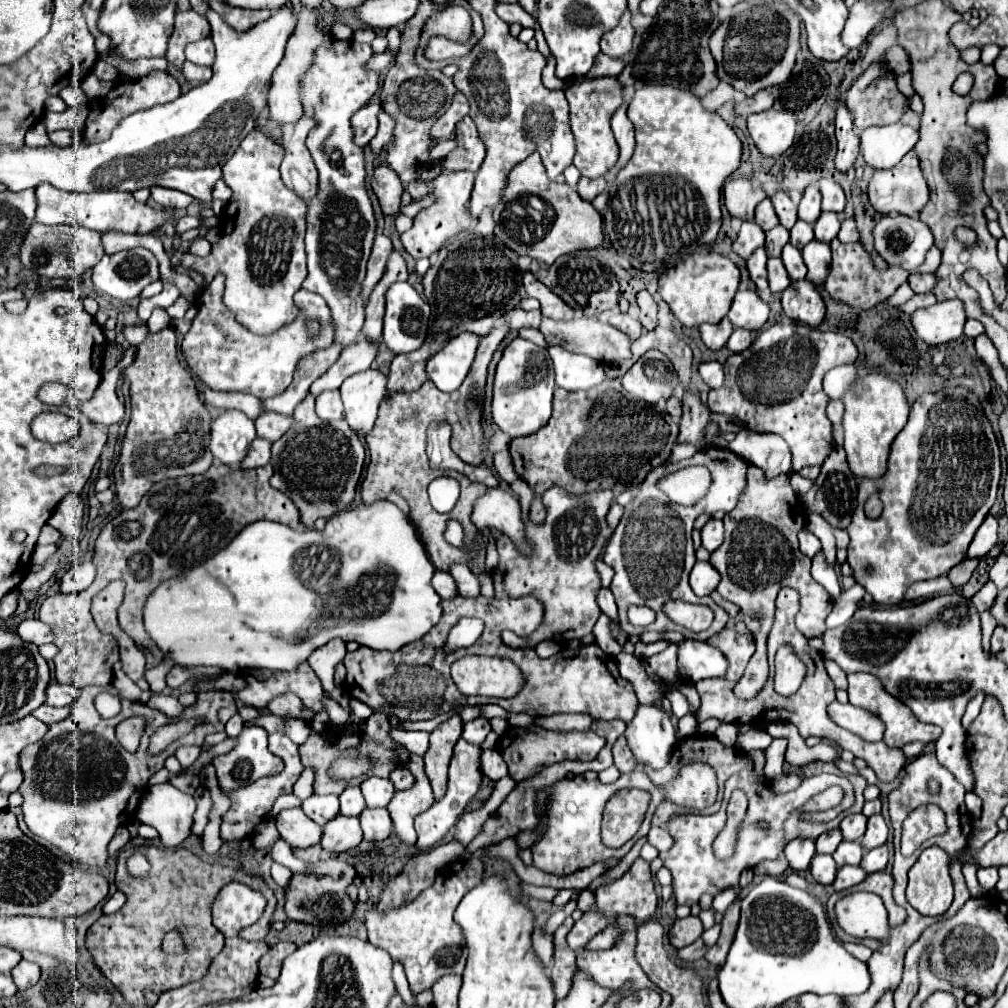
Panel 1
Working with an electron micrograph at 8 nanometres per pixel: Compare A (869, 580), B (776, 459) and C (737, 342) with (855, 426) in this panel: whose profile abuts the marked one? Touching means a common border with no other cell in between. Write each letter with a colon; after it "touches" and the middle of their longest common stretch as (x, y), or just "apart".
A: touches (890, 448)
B: apart
C: apart

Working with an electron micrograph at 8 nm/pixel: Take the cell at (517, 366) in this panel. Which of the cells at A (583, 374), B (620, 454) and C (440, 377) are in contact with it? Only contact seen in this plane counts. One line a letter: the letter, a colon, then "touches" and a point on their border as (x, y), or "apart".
A: touches (553, 367)
B: touches (545, 424)
C: apart

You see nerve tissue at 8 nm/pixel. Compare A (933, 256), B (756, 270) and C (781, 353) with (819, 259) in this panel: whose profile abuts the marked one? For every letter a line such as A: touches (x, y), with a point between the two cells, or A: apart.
A: apart
B: apart
C: apart

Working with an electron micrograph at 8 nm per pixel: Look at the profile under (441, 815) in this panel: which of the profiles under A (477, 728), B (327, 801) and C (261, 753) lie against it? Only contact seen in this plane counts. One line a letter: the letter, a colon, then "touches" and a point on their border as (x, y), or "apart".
A: touches (469, 741)
B: apart
C: apart

